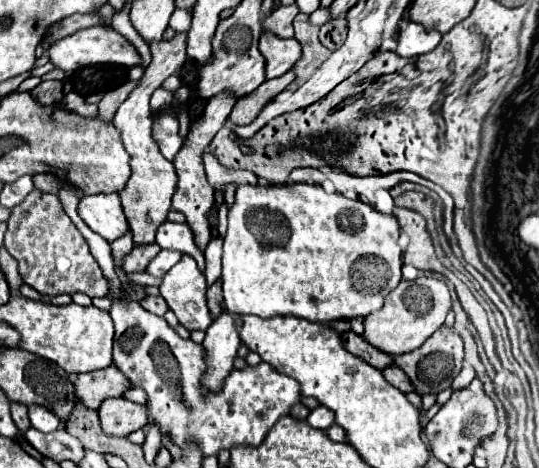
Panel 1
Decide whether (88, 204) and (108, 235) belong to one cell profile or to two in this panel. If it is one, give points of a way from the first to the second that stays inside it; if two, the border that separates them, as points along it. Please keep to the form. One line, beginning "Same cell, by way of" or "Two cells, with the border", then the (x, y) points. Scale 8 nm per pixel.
Same cell, by way of (108, 232)

